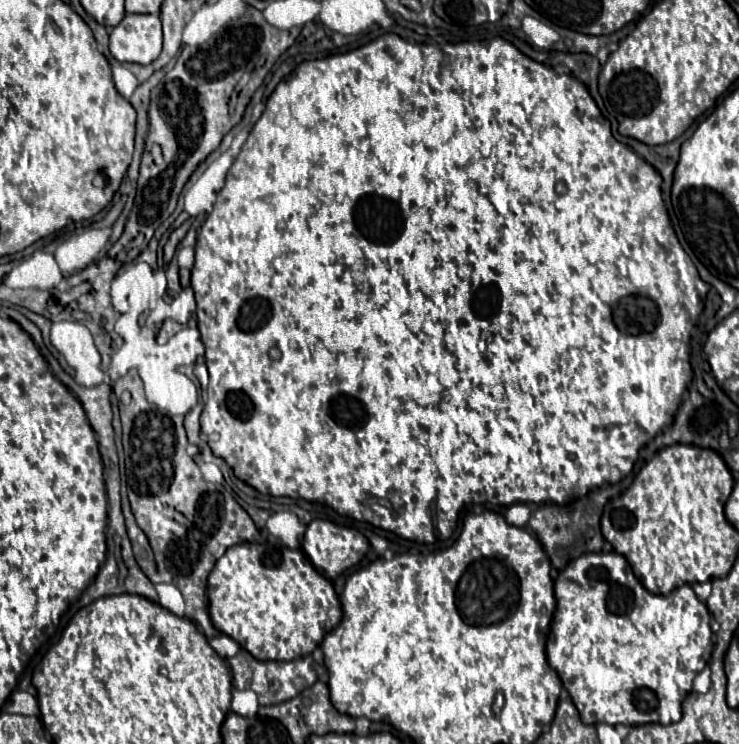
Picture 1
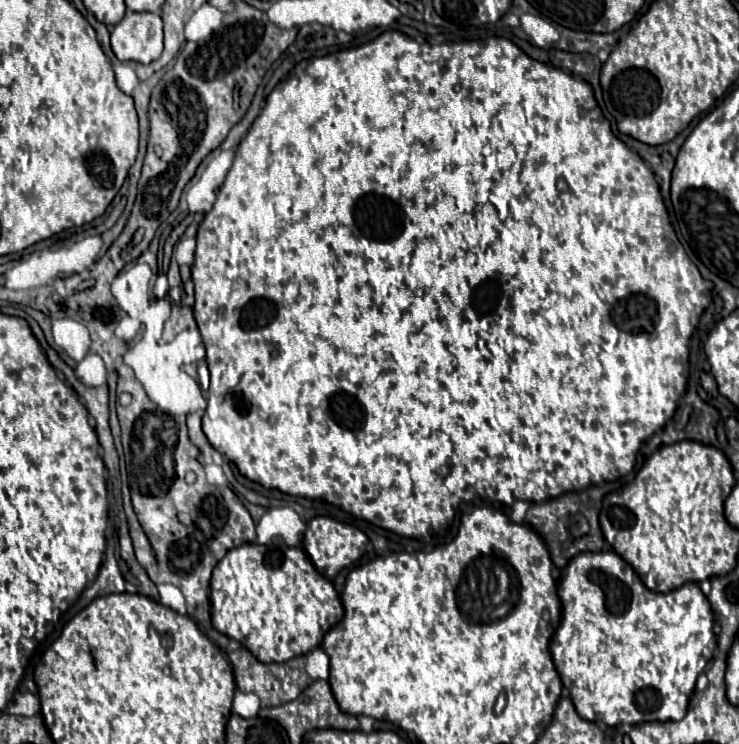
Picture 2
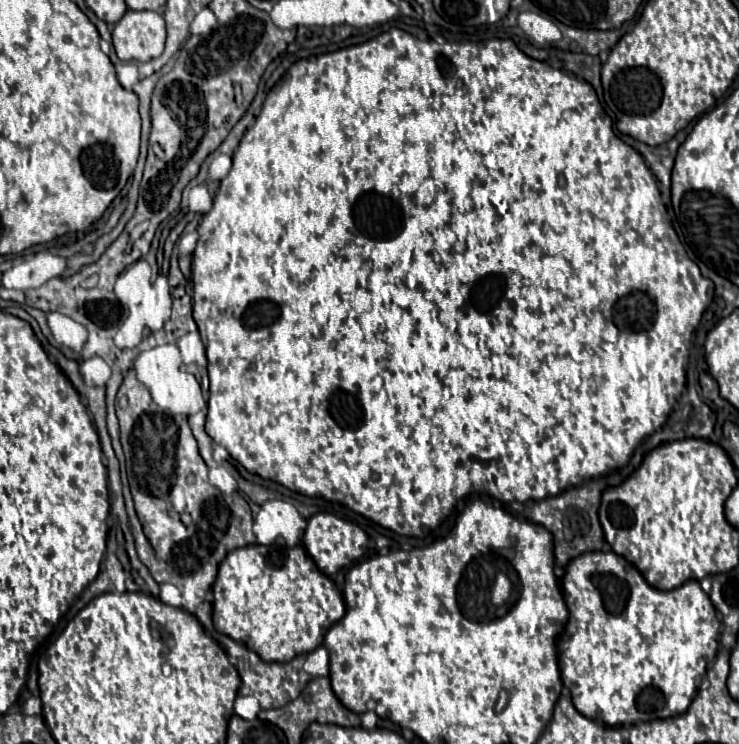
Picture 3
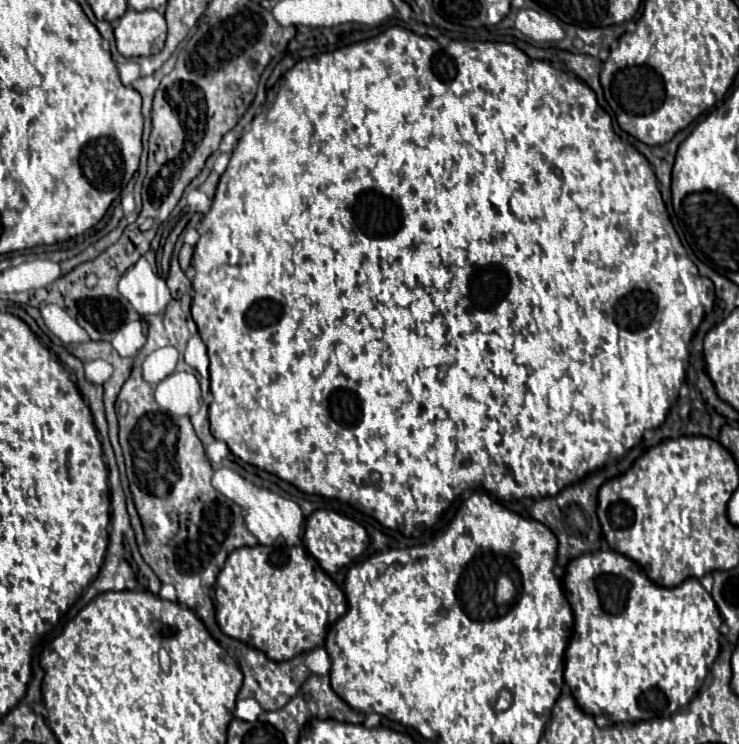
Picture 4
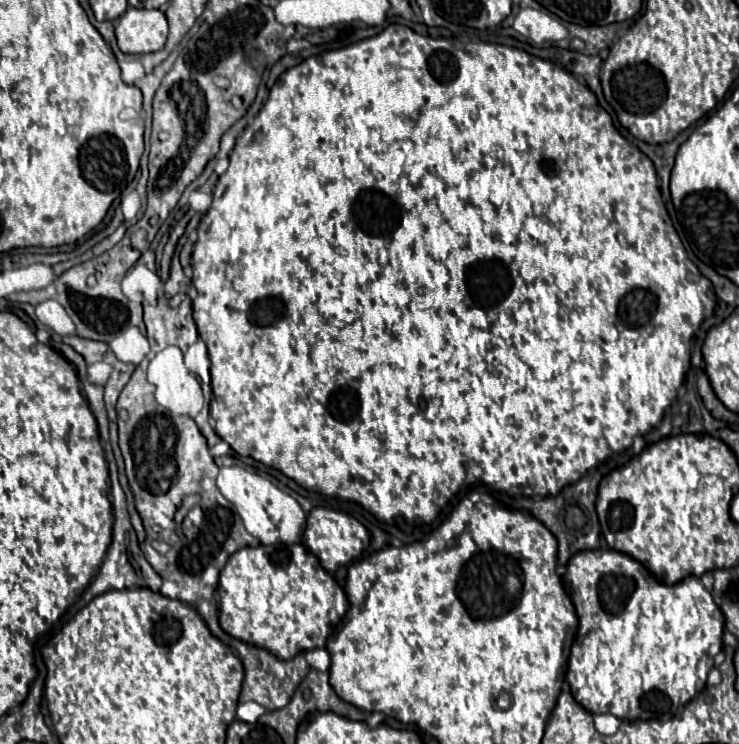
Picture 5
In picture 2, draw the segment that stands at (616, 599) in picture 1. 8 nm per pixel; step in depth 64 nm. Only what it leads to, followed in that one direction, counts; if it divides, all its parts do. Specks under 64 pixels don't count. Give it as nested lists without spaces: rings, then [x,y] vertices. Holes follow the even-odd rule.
[[[582,552],[566,566],[558,594],[564,612],[550,650],[578,714],[584,720],[606,726],[682,720],[696,680],[716,650],[714,612],[698,584],[688,582],[666,594],[652,592],[616,552]]]

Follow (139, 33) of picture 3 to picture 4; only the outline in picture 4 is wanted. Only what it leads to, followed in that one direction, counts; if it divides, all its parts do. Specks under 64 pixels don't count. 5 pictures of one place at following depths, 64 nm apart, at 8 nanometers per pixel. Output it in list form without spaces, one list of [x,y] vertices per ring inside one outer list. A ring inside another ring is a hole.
[[[128,8],[126,14],[116,22],[114,26],[114,36],[116,36],[116,46],[118,52],[126,58],[132,56],[150,56],[158,54],[164,48],[166,42],[166,20],[158,10],[144,10],[138,12],[134,8]]]

